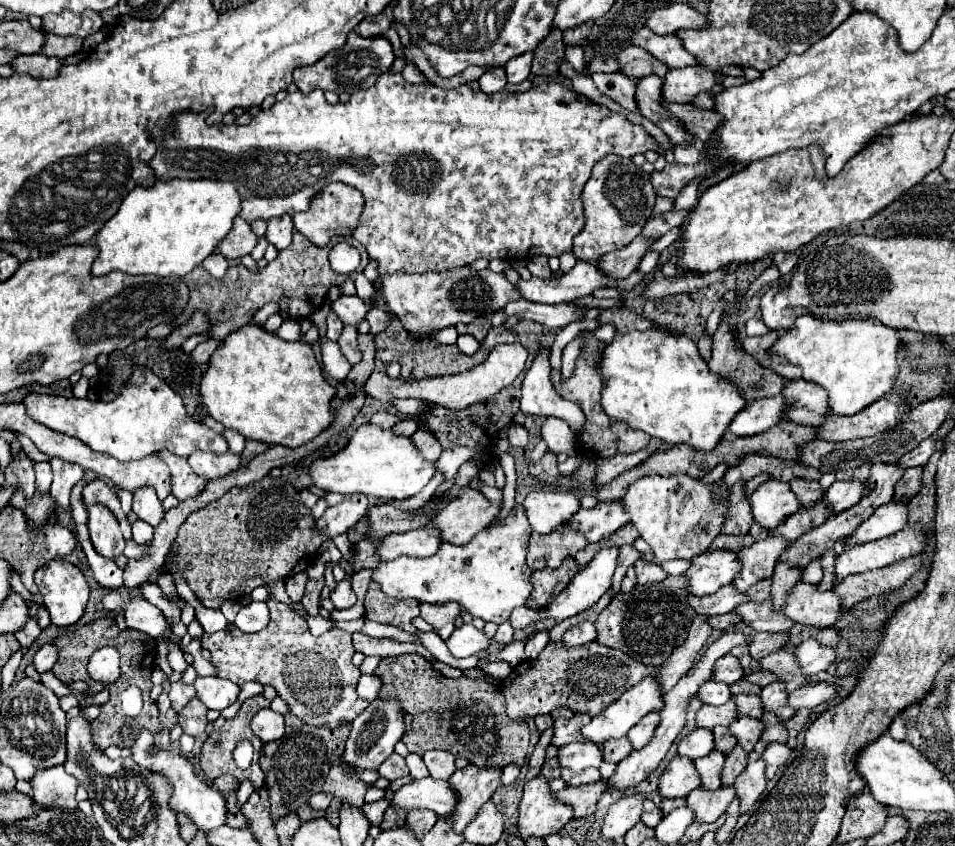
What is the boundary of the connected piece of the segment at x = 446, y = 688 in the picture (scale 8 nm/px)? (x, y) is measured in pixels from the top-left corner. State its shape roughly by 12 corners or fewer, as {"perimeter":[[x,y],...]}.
{"perimeter":[[383,658],[379,696],[413,722],[409,752],[525,764],[529,724],[501,686]]}

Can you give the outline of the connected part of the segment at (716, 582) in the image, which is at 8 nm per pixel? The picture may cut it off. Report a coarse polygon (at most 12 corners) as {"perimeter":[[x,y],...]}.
{"perimeter":[[731,550],[691,560],[689,592],[715,594],[741,572]]}

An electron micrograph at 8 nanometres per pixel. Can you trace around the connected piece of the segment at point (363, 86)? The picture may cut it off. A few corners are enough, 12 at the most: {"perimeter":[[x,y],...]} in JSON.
{"perimeter":[[349,34],[341,50],[293,72],[303,94],[355,94],[395,60],[387,38]]}

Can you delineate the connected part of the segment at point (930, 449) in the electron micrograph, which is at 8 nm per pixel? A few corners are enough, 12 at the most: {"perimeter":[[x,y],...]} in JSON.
{"perimeter":[[937,434],[901,456],[901,466],[925,466],[935,452]]}

